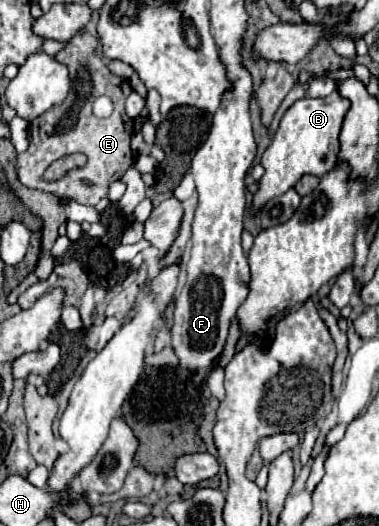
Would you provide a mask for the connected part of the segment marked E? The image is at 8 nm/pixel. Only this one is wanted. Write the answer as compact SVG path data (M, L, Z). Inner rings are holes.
M80 31L66 43L62 51L56 53L56 61L70 67L70 93L60 105L50 107L46 113L30 121L30 135L32 135L30 147L26 153L18 153L16 157L18 181L24 187L52 193L62 201L78 201L82 205L92 205L92 207L108 195L110 183L122 179L126 169L132 167L134 163L134 155L130 149L134 123L124 111L126 95L132 89L128 81L108 71L104 61L96 55L94 47L98 47L98 39L86 31ZM100 95L108 95L114 101L114 113L106 119L98 119L92 113L92 103ZM74 153L84 153L88 157L86 167L74 169L64 179L54 183L42 181L42 175L52 161ZM84 183L92 183L92 185L84 185Z

